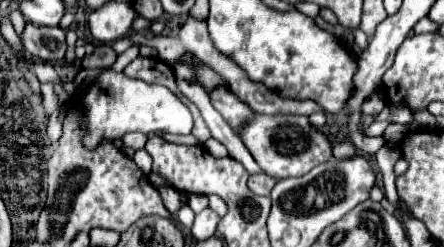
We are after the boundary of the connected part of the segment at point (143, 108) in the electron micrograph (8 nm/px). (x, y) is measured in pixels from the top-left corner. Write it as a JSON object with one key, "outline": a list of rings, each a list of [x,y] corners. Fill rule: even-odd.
{"outline":[[[104,70],[94,84],[86,86],[86,92],[80,100],[82,112],[88,118],[88,134],[84,138],[84,146],[96,148],[100,140],[116,140],[122,138],[126,132],[142,132],[142,134],[156,134],[156,132],[170,132],[170,134],[190,134],[194,120],[188,110],[180,102],[176,94],[160,84],[146,84],[140,80],[132,80],[122,72]]]}

